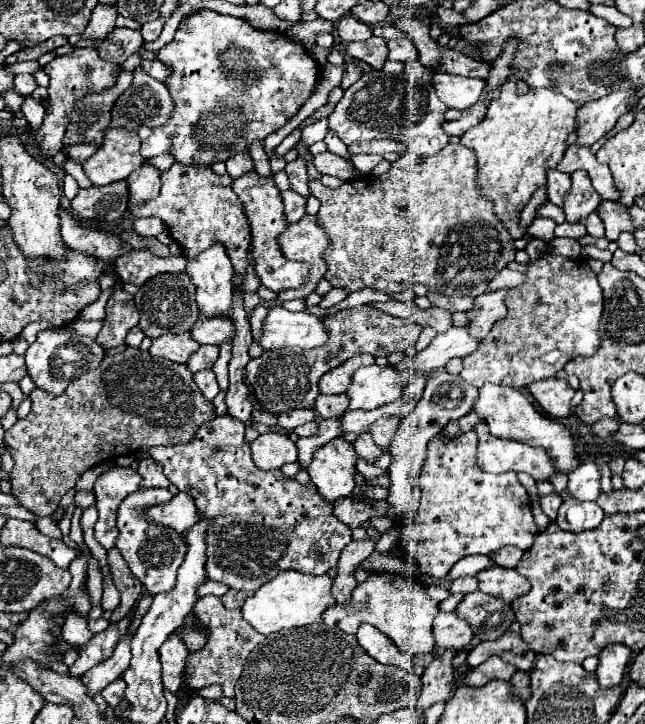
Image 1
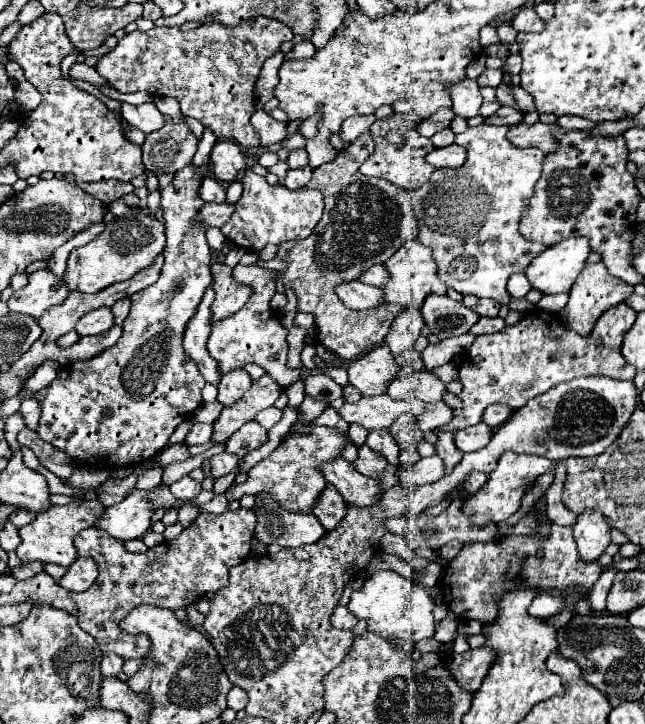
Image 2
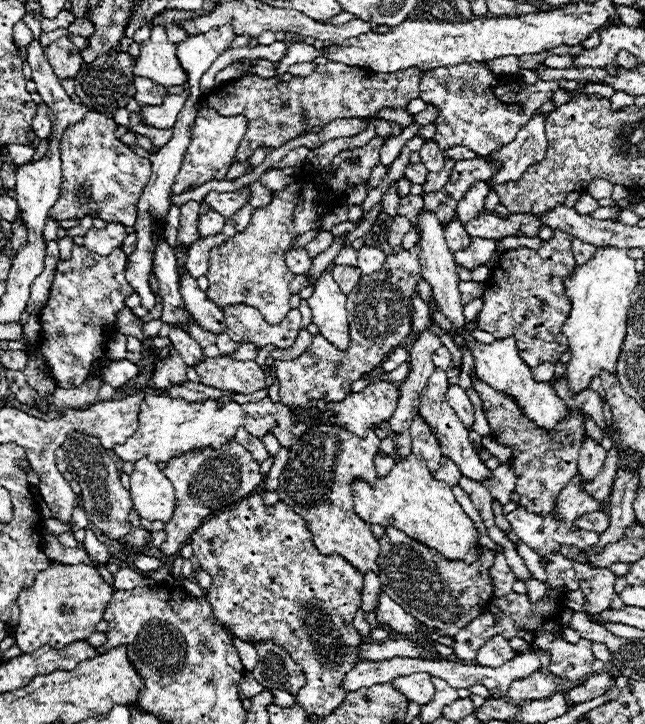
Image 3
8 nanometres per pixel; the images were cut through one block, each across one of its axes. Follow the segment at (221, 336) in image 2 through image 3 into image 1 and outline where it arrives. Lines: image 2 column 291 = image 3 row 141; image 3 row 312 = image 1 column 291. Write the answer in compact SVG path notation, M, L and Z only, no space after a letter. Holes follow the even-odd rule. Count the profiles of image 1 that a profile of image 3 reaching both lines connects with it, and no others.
M258 172L244 174L232 182L232 190L238 194L238 198L244 204L244 212L250 220L252 228L252 254L256 258L256 274L262 280L262 284L274 292L286 290L286 288L300 288L308 276L308 264L304 262L292 262L282 256L278 248L278 236L286 230L284 220L284 204L280 190L274 184L272 176L260 176Z

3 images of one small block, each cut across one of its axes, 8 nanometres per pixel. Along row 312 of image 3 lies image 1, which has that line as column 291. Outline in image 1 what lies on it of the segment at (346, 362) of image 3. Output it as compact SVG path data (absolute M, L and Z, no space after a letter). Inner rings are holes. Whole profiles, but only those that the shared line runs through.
M368 304L340 310L332 316L324 316L322 324L328 332L328 342L324 346L312 350L298 350L298 348L270 350L270 352L262 352L262 356L246 364L246 380L254 388L256 400L264 410L272 414L280 414L296 408L312 408L316 396L320 394L318 380L328 370L340 366L344 360L348 360L354 354L366 352L372 356L390 356L392 352L400 352L400 350L404 352L418 342L418 336L422 332L420 324L378 312Z

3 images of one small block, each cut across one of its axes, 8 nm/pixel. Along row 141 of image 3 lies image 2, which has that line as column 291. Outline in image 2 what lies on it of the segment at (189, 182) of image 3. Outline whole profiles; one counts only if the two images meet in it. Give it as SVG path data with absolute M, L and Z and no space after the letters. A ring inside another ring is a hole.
M250 168L242 176L244 192L242 198L236 202L236 210L230 216L230 220L220 228L222 234L234 242L236 246L242 246L252 252L260 252L268 244L280 244L288 240L302 240L308 238L312 228L318 224L324 202L320 190L288 190L286 186L270 186L266 178L254 174Z

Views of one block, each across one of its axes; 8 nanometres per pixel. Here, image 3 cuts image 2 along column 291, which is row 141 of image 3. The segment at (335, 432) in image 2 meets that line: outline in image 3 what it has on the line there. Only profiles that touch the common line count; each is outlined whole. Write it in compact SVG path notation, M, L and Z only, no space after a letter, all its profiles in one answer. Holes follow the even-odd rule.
M472 62L422 72L420 98L440 108L440 116L434 122L438 130L432 140L442 150L452 146L464 146L478 156L488 156L500 146L512 142L520 126L524 126L534 116L534 112L550 100L550 94L556 88L580 90L584 88L584 84L586 82L536 82L534 86L522 84L522 92L514 94L510 86L494 78L486 66Z

